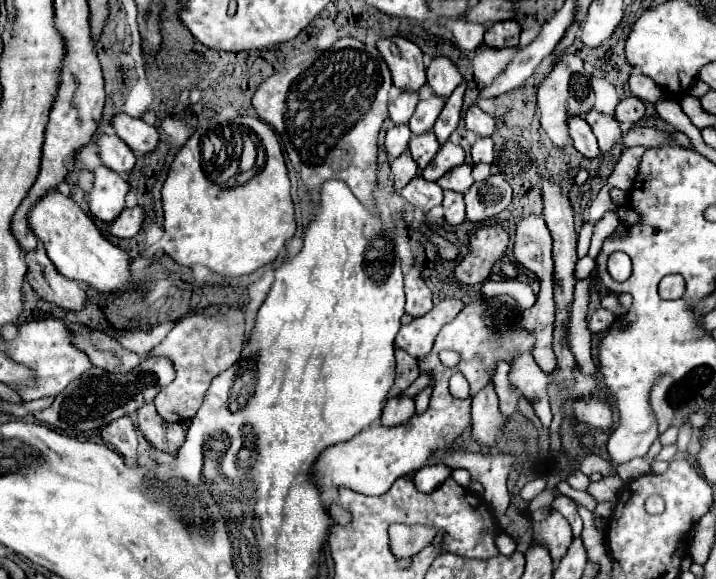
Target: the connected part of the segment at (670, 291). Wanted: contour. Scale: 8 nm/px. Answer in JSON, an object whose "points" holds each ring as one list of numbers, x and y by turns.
{"points":[[667,275,658,285,658,292,662,299,676,300,682,298,685,293,684,279,681,275]]}

